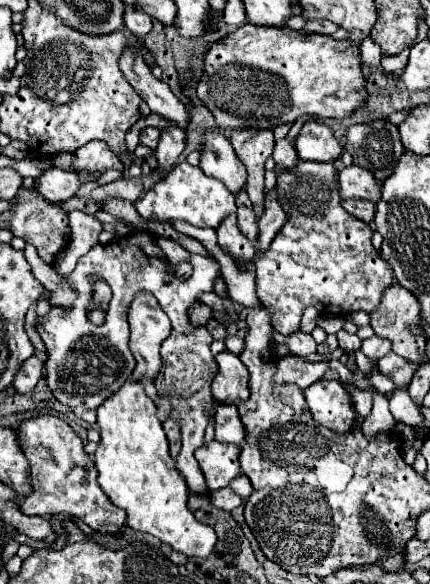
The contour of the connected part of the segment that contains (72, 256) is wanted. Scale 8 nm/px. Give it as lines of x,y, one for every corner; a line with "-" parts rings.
71,211
69,213
69,227
71,227
71,239
69,239
69,251
61,263
57,263
57,271
61,275
69,275
79,257
85,255
93,245
97,245
97,237
101,233
101,221
97,221
93,215
87,215
83,211

